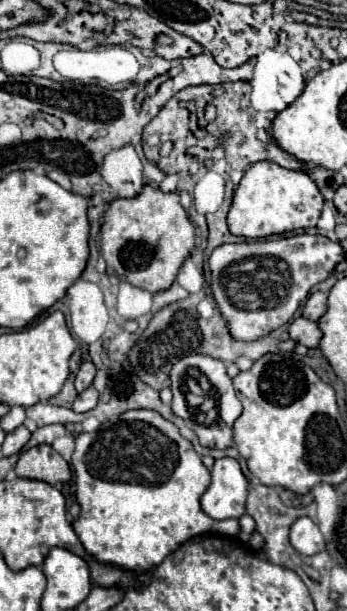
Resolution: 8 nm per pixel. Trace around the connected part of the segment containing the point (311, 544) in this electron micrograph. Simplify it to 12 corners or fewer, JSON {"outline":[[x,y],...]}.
{"outline":[[299,517],[289,541],[301,555],[325,549],[317,523]]}

